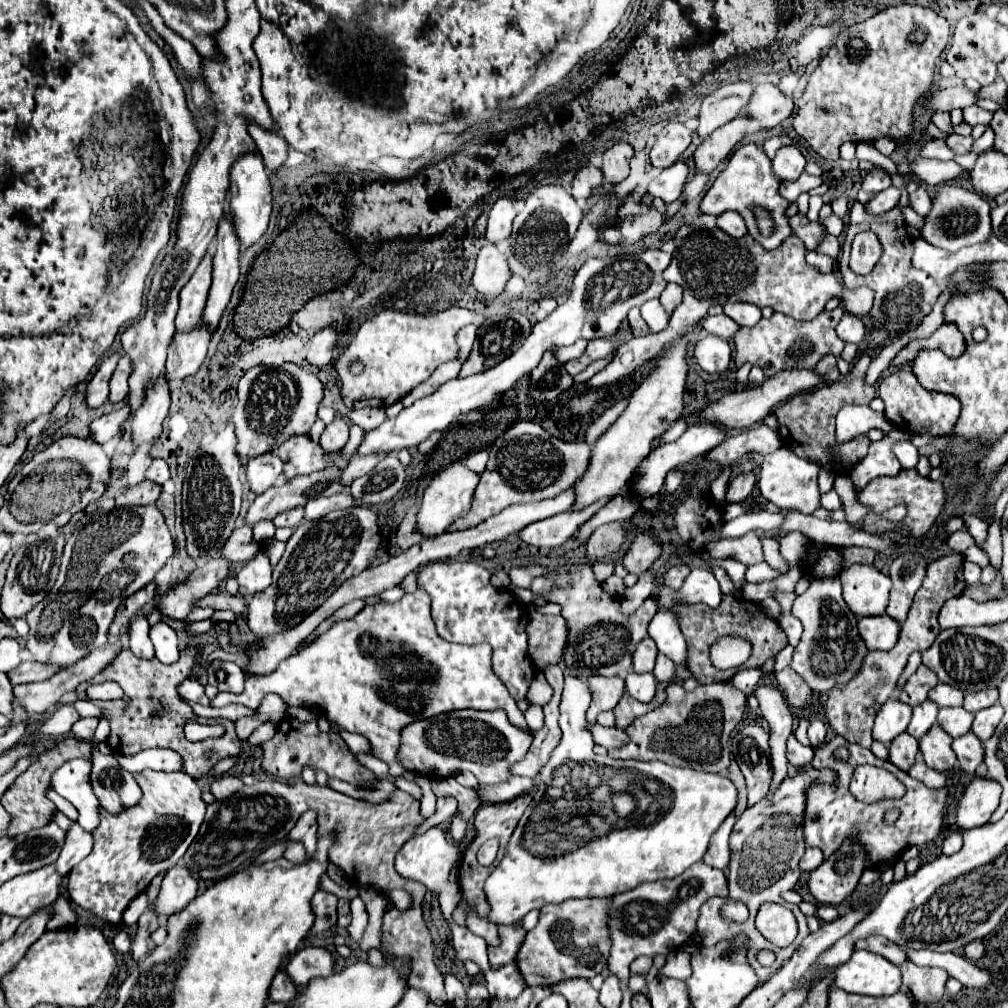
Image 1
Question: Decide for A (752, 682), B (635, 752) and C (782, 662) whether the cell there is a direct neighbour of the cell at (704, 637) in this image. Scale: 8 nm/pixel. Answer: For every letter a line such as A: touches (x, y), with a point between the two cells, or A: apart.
A: touches (751, 667)
B: touches (714, 682)
C: touches (780, 650)

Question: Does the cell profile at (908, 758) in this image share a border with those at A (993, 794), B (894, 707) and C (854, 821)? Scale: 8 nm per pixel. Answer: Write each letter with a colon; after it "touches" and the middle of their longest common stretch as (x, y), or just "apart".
A: apart
B: touches (898, 735)
C: touches (896, 766)

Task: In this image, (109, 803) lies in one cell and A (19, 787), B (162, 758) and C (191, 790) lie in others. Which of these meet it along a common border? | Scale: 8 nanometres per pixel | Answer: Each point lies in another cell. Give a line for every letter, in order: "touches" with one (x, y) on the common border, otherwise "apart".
A: touches (91, 752)
B: touches (122, 766)
C: touches (127, 807)

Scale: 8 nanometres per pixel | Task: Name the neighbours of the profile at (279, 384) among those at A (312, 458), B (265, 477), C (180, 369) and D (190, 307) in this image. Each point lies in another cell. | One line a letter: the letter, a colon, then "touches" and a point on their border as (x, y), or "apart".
A: touches (286, 440)
B: touches (255, 456)
C: apart
D: apart

